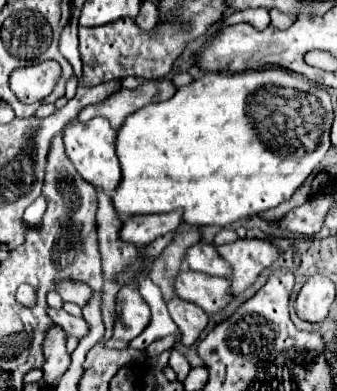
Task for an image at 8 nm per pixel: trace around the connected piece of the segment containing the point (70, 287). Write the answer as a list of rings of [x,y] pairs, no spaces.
[[[60,282],[58,284],[58,290],[56,290],[62,300],[66,302],[74,302],[78,306],[84,306],[92,294],[90,286],[88,284],[82,284],[82,282]]]

